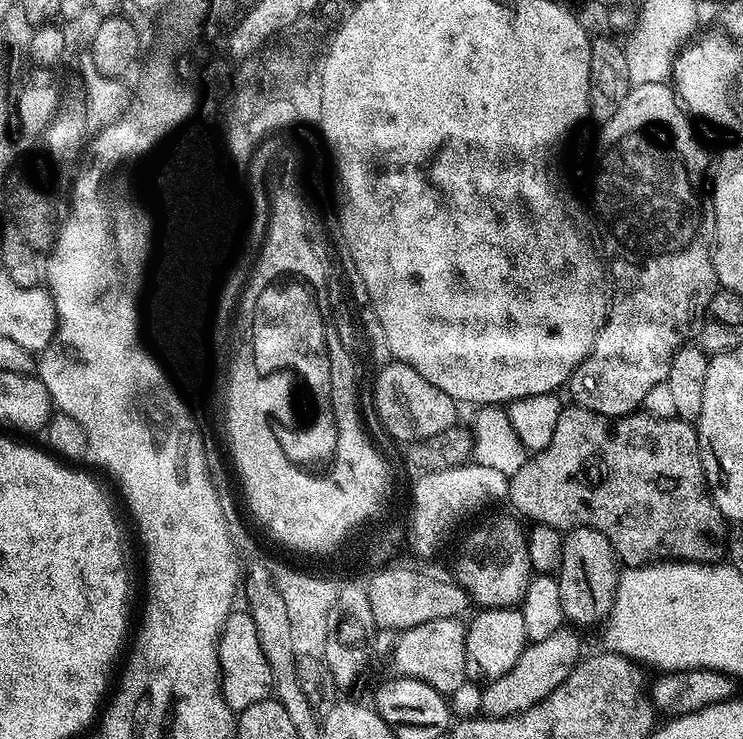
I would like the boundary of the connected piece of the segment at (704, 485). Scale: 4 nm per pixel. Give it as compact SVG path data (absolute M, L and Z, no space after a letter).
M579 406L571 407L561 407L557 426L554 427L554 434L550 438L549 444L540 451L533 451L525 459L522 467L509 479L507 503L512 503L517 508L515 511L525 521L532 524L545 524L551 528L559 528L561 530L574 528L593 528L598 530L612 544L612 548L616 552L617 561L629 568L641 568L643 564L655 564L670 560L692 560L695 564L711 564L719 561L726 552L726 540L722 532L720 536L722 517L718 506L712 501L712 495L708 493L708 480L704 477L704 471L702 470L702 458L700 457L700 447L698 446L695 427L679 418L659 420L657 417L647 415L640 410L633 412L630 416L613 418Z

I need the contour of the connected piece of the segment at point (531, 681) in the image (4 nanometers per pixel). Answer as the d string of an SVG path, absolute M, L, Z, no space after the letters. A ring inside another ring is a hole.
M559 630L548 638L529 643L522 650L518 662L514 662L514 666L510 666L510 670L506 670L502 678L494 678L483 685L480 711L485 717L497 720L516 716L520 712L530 710L530 706L542 702L546 694L562 686L562 682L570 675L582 656L575 634L566 631Z

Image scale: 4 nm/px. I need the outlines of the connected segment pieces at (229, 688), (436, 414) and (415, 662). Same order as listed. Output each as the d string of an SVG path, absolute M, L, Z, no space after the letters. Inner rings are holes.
M233 610L222 625L220 635L220 692L226 698L226 706L239 714L254 702L269 699L273 691L271 668L259 644L258 630L255 629L251 611Z
M388 368L388 371L380 376L379 404L380 412L383 412L383 418L387 421L383 431L392 435L392 440L396 442L403 437L430 438L430 434L442 434L442 430L457 423L457 401L452 400L446 390L438 390L438 386L426 382L422 374L411 368Z
M438 618L434 622L422 622L422 626L414 626L413 628L406 629L405 632L399 633L399 640L396 644L396 650L394 653L394 660L396 660L396 672L401 676L412 676L416 680L426 682L430 686L434 686L434 690L445 694L455 694L458 690L458 686L462 686L467 680L468 675L464 667L466 666L466 624L463 619L460 618Z

